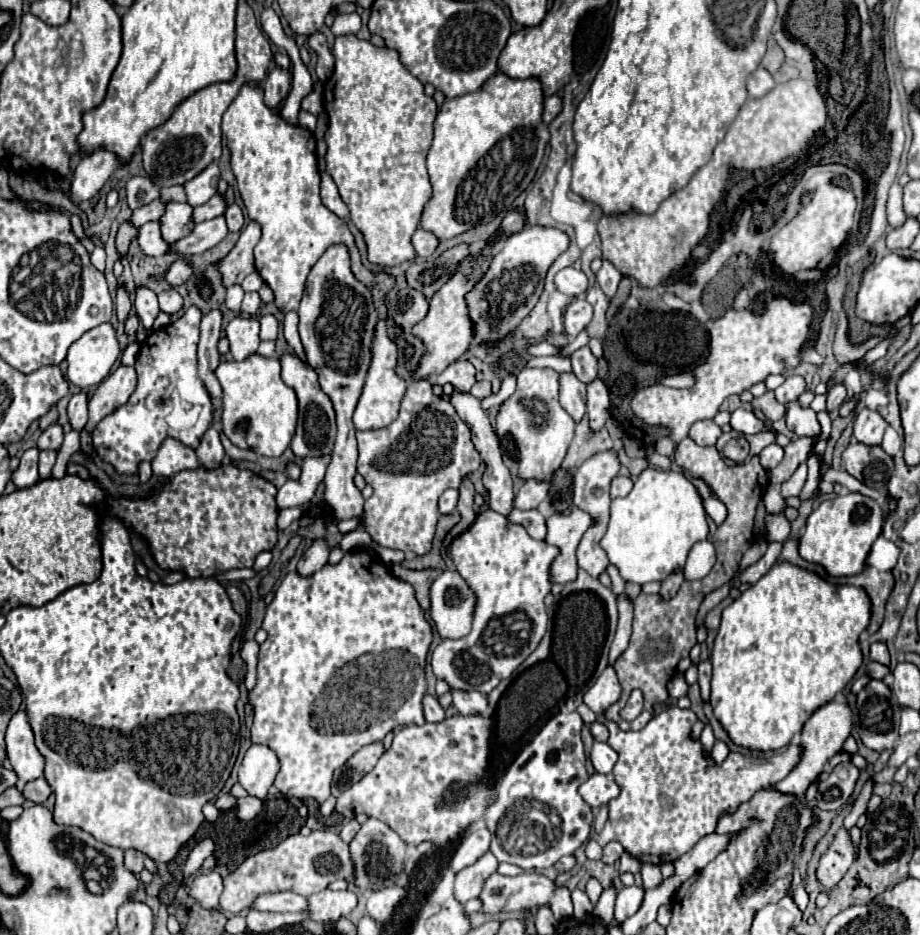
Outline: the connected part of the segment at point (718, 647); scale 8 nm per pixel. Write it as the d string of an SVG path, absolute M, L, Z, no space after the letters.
M778 562L770 568L768 574L764 574L754 586L750 586L746 592L742 592L742 596L738 600L734 600L724 612L722 612L722 624L718 628L718 636L714 640L714 648L712 648L712 694L710 694L710 704L714 708L714 716L718 718L718 722L722 724L722 728L728 732L730 740L742 748L750 748L750 750L780 750L784 746L788 746L794 738L794 734L802 732L802 726L806 722L806 718L810 718L810 714L820 708L822 704L830 702L838 692L842 692L848 682L854 678L856 670L862 664L862 652L860 652L860 644L858 644L858 636L862 630L866 630L866 626L870 624L870 600L866 596L866 592L862 588L856 586L834 586L822 578L818 578L812 572L806 572L798 566L792 566L788 562Z

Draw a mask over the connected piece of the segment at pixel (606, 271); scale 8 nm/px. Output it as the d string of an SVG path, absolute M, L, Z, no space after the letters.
M602 260L602 268L596 272L596 280L598 280L598 284L602 286L602 290L604 290L604 294L608 298L612 298L616 294L616 288L618 288L620 278L622 278L620 270L612 262Z

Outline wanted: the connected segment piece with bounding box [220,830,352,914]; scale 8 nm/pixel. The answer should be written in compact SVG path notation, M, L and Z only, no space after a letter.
M316 830L310 836L294 834L282 840L278 846L246 858L234 872L230 872L224 878L220 906L230 914L240 914L242 910L248 910L250 902L254 902L254 898L258 898L260 894L292 890L296 894L310 896L312 892L324 890L334 880L350 880L350 878L352 878L350 850L348 844L342 842L338 834L330 830Z

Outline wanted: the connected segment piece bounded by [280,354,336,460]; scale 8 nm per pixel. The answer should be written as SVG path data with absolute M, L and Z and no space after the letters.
M284 354L280 358L280 362L282 362L282 380L290 388L294 388L294 392L298 396L298 428L296 428L296 434L294 434L292 446L290 446L294 456L304 460L314 454L332 454L334 438L336 438L334 406L332 406L330 398L322 392L322 388L318 384L318 374L304 362L300 362L298 356L292 356L292 354Z

